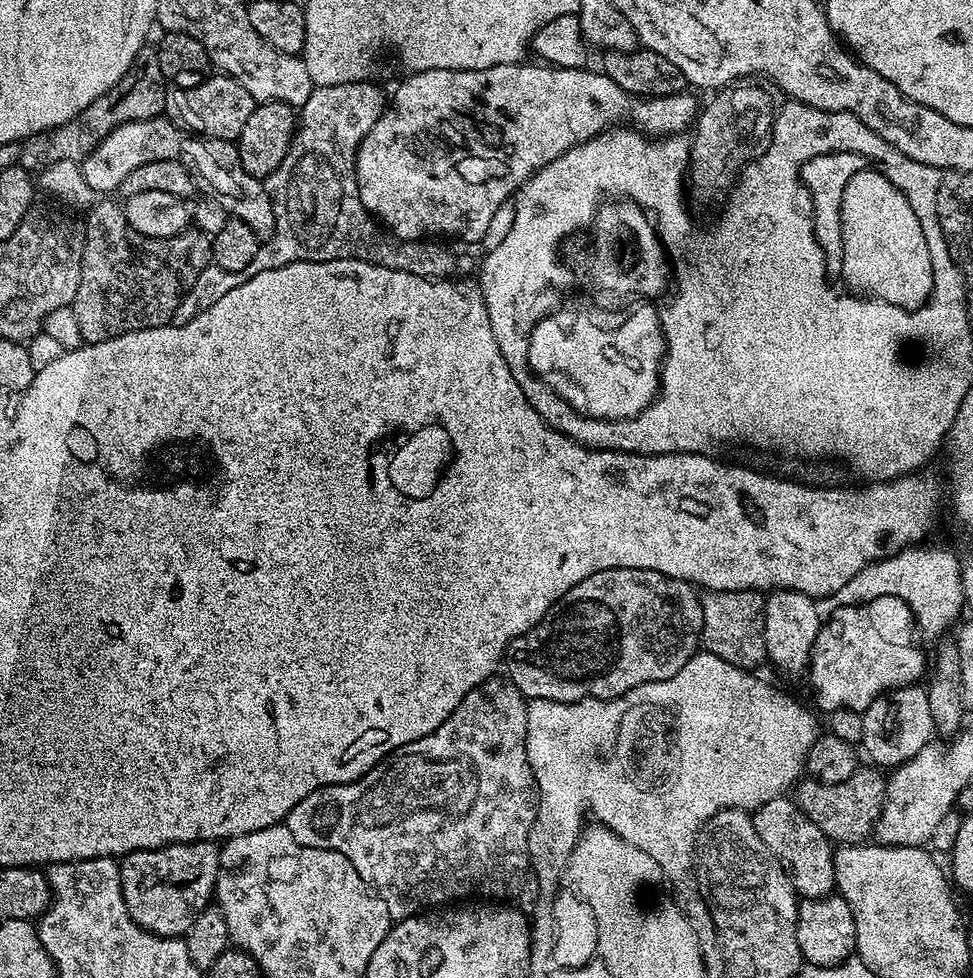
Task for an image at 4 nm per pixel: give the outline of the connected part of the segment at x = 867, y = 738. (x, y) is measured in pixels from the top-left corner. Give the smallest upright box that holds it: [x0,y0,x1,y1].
[862,684,936,770]

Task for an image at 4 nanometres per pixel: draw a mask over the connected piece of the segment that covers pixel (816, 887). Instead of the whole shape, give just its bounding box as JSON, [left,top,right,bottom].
[751,795,836,900]

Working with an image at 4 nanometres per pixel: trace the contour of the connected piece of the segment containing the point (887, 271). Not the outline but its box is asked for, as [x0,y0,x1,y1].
[842,170,932,308]

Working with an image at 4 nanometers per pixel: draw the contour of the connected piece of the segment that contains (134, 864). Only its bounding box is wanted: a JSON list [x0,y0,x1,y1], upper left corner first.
[119,840,220,937]

